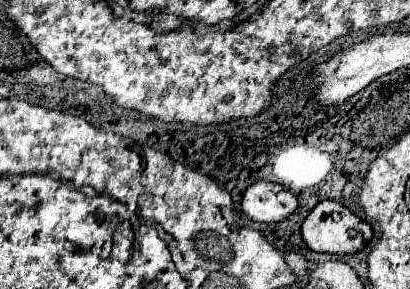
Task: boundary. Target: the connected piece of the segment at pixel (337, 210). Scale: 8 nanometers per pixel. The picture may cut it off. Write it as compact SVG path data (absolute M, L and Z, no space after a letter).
M320 201L310 215L306 217L302 225L302 237L306 245L316 253L332 253L332 255L352 255L360 249L364 249L372 239L372 227L358 219L348 207L336 203L336 201Z

